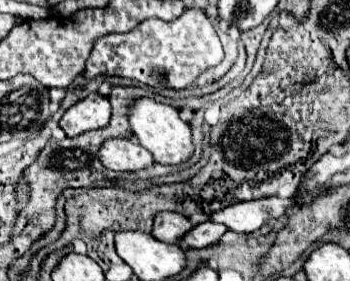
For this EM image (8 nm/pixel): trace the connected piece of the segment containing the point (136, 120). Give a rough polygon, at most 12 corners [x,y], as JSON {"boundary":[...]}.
{"boundary":[[137,99],[129,123],[157,163],[181,165],[195,151],[177,109]]}

